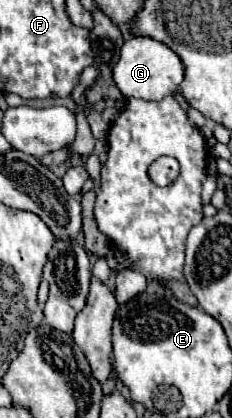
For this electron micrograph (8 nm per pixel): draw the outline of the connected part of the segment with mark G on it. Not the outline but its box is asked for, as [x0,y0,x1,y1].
[112,38,184,100]

